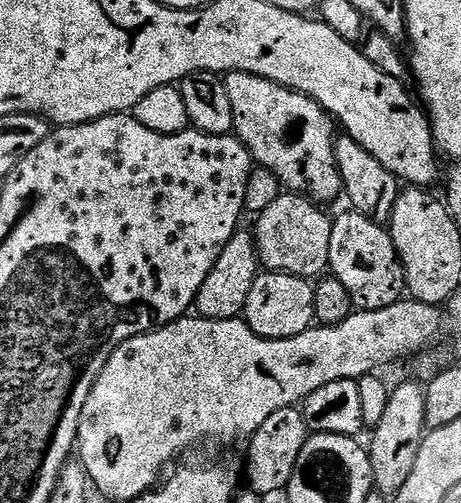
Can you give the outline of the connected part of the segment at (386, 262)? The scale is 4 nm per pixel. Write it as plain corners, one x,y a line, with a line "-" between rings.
346,209
346,212
333,218
330,235
329,270
333,278
344,285
351,297
352,306
357,310
381,310
401,300
406,289
404,269
395,254
370,251
362,236
362,228
368,223
363,213

